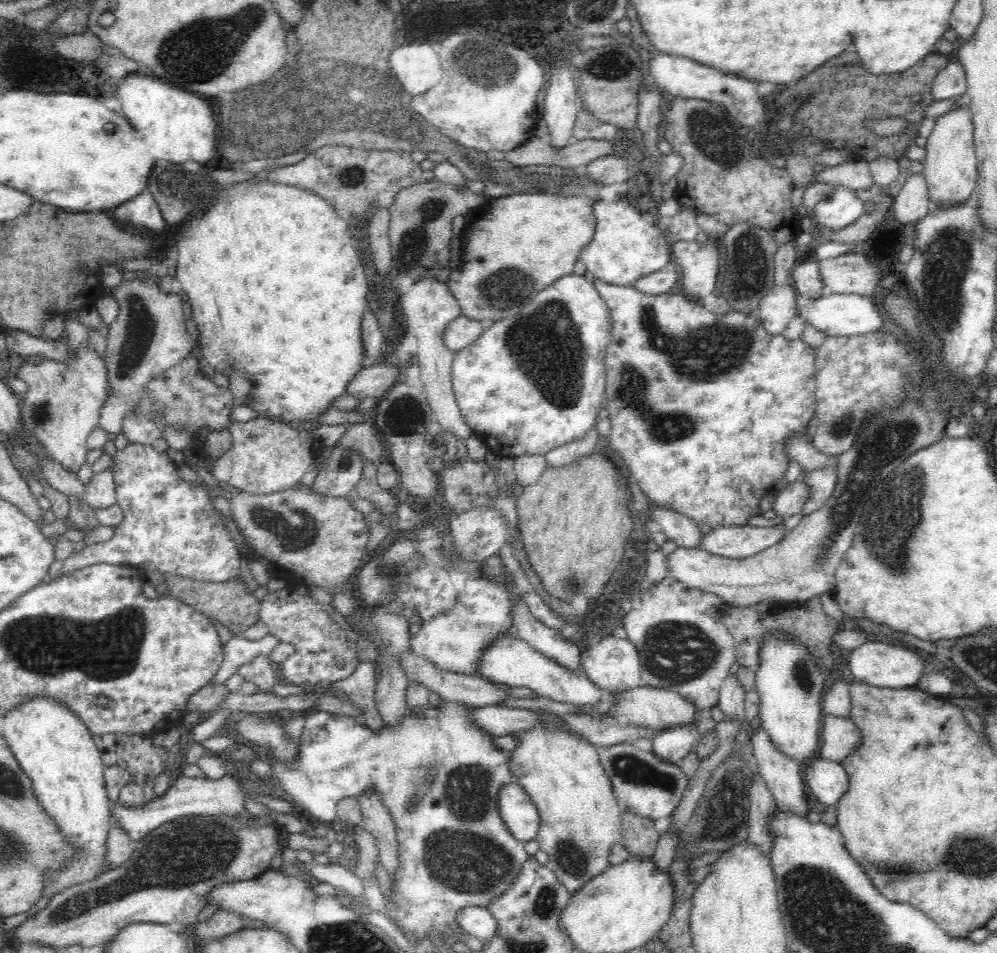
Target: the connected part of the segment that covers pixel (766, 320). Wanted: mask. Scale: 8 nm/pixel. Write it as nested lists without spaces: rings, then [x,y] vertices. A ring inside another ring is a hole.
[[[788,284],[775,286],[760,301],[756,316],[769,336],[783,335],[787,324],[797,316],[794,289]]]

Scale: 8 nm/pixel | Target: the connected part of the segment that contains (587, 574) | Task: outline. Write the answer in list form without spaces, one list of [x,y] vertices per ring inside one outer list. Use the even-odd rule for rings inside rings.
[[[594,453],[563,467],[547,467],[535,484],[523,489],[523,493],[515,499],[520,540],[522,541],[522,547],[526,550],[526,559],[530,563],[530,567],[536,571],[536,575],[538,575],[546,593],[569,603],[573,602],[575,594],[583,594],[588,598],[588,603],[591,602],[591,604],[603,595],[602,592],[604,592],[606,584],[610,582],[612,574],[620,568],[620,562],[622,562],[622,556],[624,556],[624,546],[626,546],[630,532],[632,532],[633,522],[632,517],[630,517],[630,509],[628,509],[629,501],[633,500],[629,497],[629,492],[632,489],[632,480],[620,473],[619,465],[613,458]]]

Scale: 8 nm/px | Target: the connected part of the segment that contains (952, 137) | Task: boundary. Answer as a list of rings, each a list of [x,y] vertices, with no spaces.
[[[955,97],[948,112],[934,120],[934,126],[925,145],[923,175],[925,176],[932,206],[965,204],[973,199],[978,182],[978,161],[974,144],[974,123],[969,101]]]

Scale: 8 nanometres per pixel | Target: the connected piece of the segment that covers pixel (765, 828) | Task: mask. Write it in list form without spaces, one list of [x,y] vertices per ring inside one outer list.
[[[754,774],[749,786],[750,816],[749,840],[766,856],[772,848],[772,835],[769,832],[771,819],[775,814],[776,803],[765,780],[759,774]]]

